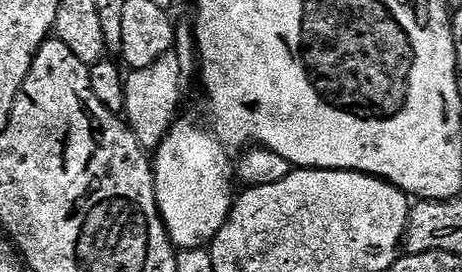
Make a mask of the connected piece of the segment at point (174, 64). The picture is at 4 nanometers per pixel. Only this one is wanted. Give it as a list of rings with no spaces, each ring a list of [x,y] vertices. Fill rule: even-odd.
[[[174,51],[165,53],[156,63],[146,68],[131,70],[127,74],[124,119],[136,135],[138,142],[148,151],[157,150],[177,120],[182,80],[184,80],[184,74],[177,52]]]

